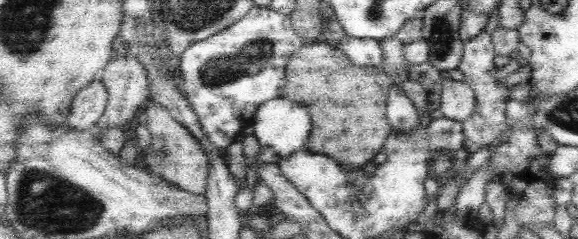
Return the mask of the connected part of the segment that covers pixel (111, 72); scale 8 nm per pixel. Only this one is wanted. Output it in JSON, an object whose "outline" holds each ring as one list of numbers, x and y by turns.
{"outline":[[131,54,125,57,111,58,98,78,103,81,108,98,104,114,101,116,101,120,97,122,97,126,93,132,96,138,99,138,104,129,112,127,120,128,125,122,132,120,135,114,137,114,136,111,144,108,145,103,149,100,145,68,141,65,141,61]]}

